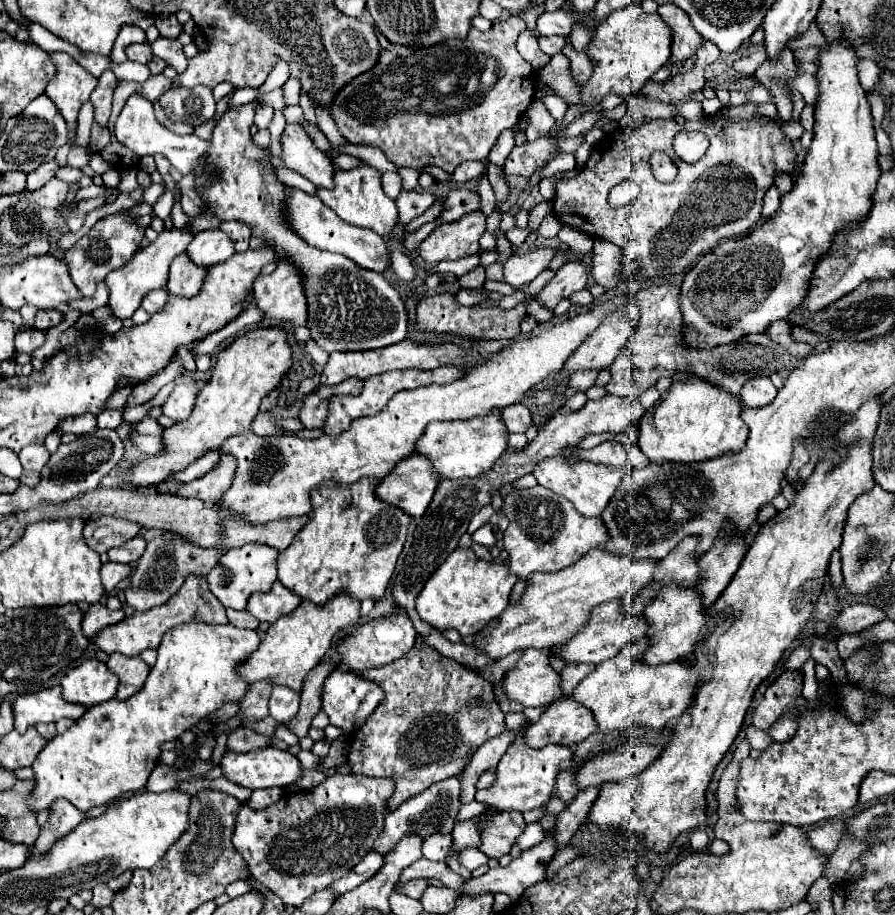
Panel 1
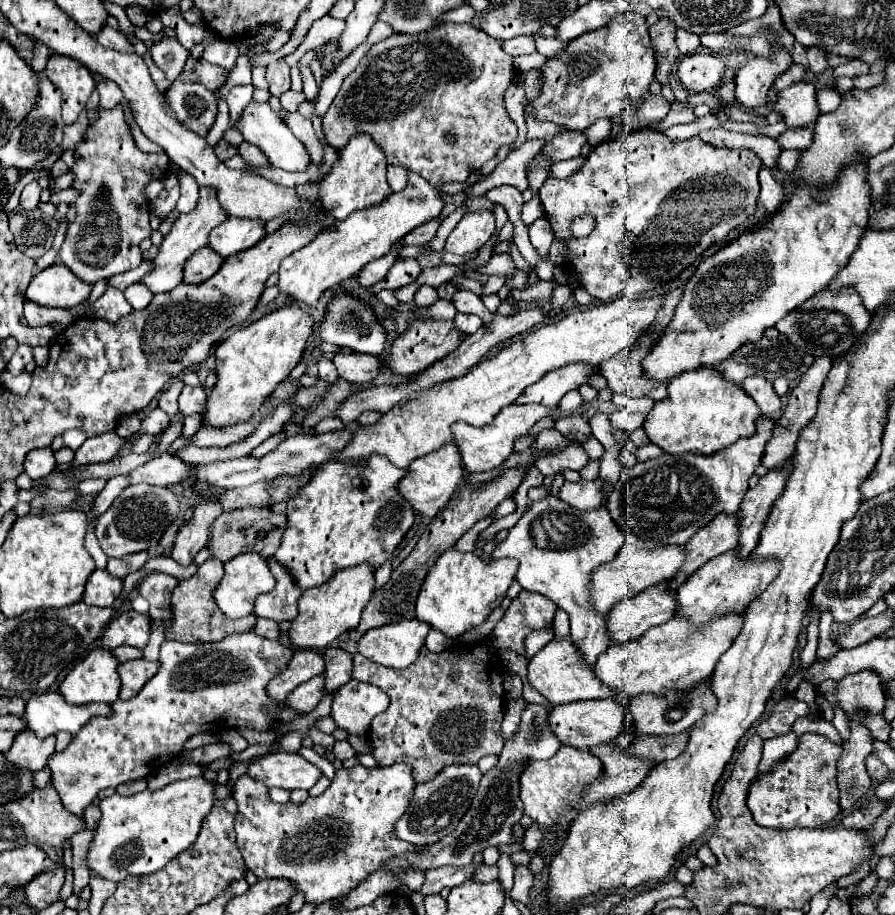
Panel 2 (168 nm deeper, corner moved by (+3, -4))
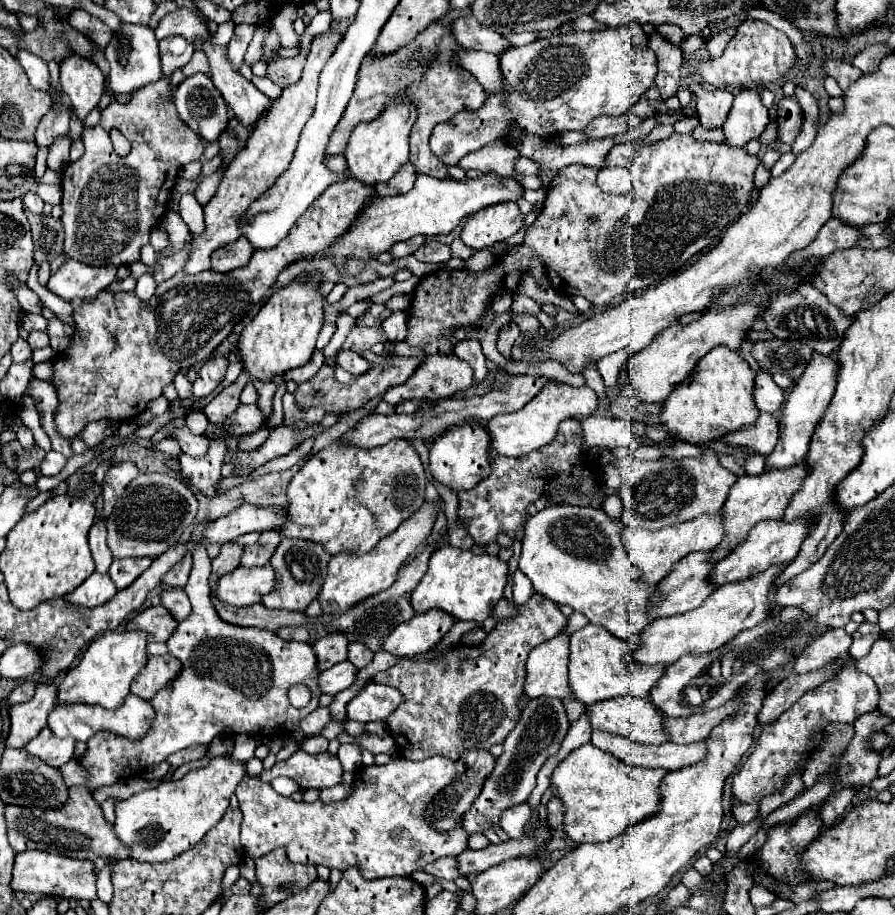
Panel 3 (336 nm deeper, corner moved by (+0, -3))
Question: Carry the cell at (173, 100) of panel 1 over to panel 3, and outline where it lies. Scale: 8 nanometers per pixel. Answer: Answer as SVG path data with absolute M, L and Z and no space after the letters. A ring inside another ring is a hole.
M207 74L185 78L175 90L175 106L181 120L207 142L227 130L229 106Z

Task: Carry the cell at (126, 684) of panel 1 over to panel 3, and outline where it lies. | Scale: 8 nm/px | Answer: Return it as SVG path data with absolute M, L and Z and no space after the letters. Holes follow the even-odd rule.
M165 654L159 658L149 658L147 666L131 684L131 692L141 696L143 700L151 700L159 690L169 686L181 672L181 660L173 654Z

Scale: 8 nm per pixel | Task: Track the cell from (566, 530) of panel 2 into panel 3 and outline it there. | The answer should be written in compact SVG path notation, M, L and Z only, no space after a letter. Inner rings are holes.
M547 506L525 524L525 538L519 558L519 570L533 582L535 592L547 596L555 604L569 604L573 610L583 612L589 622L605 626L613 636L637 644L641 630L651 622L647 604L659 592L659 586L649 586L641 578L641 570L629 562L629 552L623 544L623 522L609 520L603 510L581 506Z

